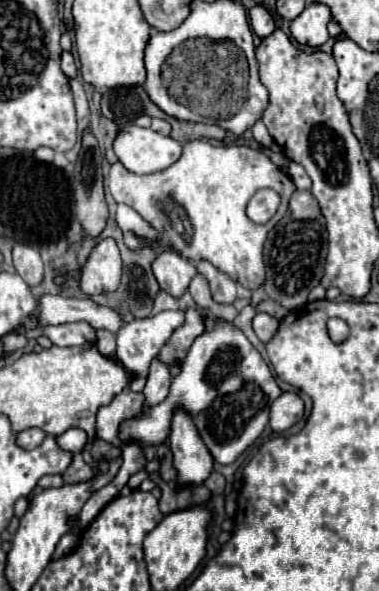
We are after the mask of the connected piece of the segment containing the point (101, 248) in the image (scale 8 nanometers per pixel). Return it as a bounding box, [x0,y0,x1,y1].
[79,238,123,296]

